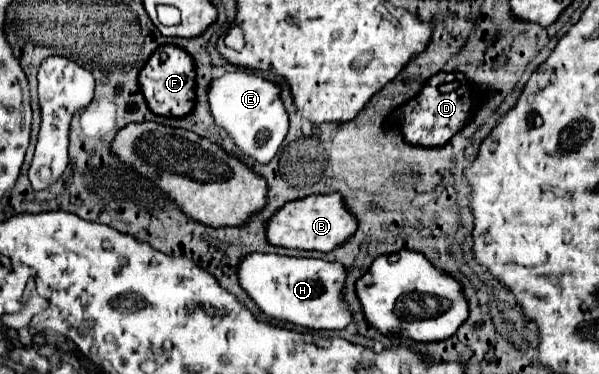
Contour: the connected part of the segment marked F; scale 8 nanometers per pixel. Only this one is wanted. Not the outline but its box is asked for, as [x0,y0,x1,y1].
[139,44,197,118]

